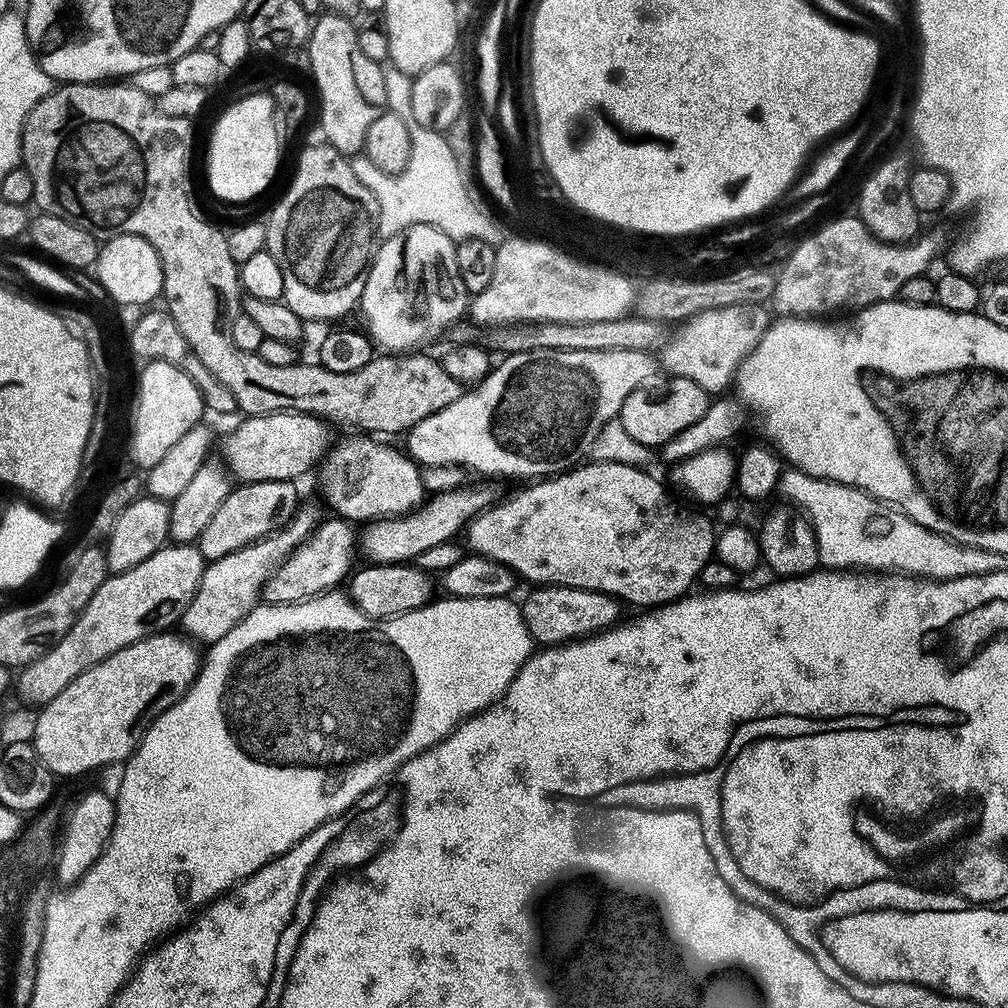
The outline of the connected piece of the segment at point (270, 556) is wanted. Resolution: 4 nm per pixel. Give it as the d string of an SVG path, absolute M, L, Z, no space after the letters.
M300 510L283 530L257 540L255 544L247 544L245 548L234 550L234 554L226 554L226 558L211 561L205 567L195 596L188 601L179 617L178 624L184 627L183 635L201 645L204 643L204 646L210 646L230 634L230 630L234 630L234 626L238 626L238 622L242 622L246 614L257 607L264 583L288 559L292 549L308 539L313 527L314 519L312 520L311 514Z

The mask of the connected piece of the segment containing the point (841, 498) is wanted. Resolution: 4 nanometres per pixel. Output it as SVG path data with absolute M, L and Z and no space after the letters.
M799 470L789 471L787 473L786 484L788 480L788 496L792 500L797 500L802 507L805 508L803 511L806 513L807 519L810 521L811 529L816 535L816 546L819 552L819 563L828 570L899 570L904 574L911 574L916 578L931 578L933 580L952 580L956 576L967 576L975 573L977 569L985 572L994 572L998 568L998 560L993 553L984 550L977 555L975 551L965 550L961 545L957 544L955 540L943 535L937 534L932 531L931 528L924 527L923 523L914 522L909 516L905 516L903 512L897 510L895 507L889 506L887 503L881 502L868 495L867 492L860 491L859 488L852 487L851 484L834 484L831 480L817 480L815 476L807 476L804 472Z

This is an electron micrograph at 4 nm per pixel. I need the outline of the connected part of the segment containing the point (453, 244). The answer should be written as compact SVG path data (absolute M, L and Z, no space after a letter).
M410 224L399 229L401 232L393 234L389 240L381 239L378 247L375 249L372 257L372 264L368 267L368 276L364 279L364 289L360 295L360 302L358 305L358 312L364 315L365 320L369 326L372 327L370 331L370 339L377 349L383 350L388 354L408 354L416 348L419 344L424 344L434 336L438 335L440 331L447 331L452 324L459 321L465 315L466 309L470 303L470 293L464 289L464 278L462 275L462 264L458 259L456 261L456 252L458 256L458 244L451 236L440 229L434 227L432 224Z

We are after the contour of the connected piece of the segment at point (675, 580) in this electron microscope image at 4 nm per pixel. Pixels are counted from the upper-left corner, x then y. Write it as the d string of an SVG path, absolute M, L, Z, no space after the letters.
M584 462L581 463L579 466L573 467L571 470L565 470L555 478L544 478L541 479L539 482L532 482L529 488L524 488L521 490L517 496L512 496L509 500L504 500L499 504L499 502L493 503L491 506L484 509L483 512L479 513L471 521L471 524L467 527L466 533L468 532L468 542L471 546L469 548L473 553L484 555L489 559L495 560L496 563L501 563L505 567L511 568L519 577L520 575L524 576L526 579L534 582L533 584L551 584L554 586L563 586L563 587L570 587L570 588L583 588L587 591L599 591L599 592L606 592L608 595L616 597L617 599L622 599L636 605L642 606L641 608L653 608L659 607L662 604L671 603L674 600L681 598L685 595L691 588L689 588L696 577L696 579L703 573L703 568L707 563L711 561L713 552L715 551L715 537L716 537L716 530L713 530L712 524L710 521L707 520L704 516L695 516L692 512L683 512L682 509L679 508L678 505L672 504L672 500L668 497L668 492L666 489L663 488L662 485L659 484L658 481L655 480L652 476L647 476L646 473L643 472L643 467L640 466L633 466L631 463L628 462Z

